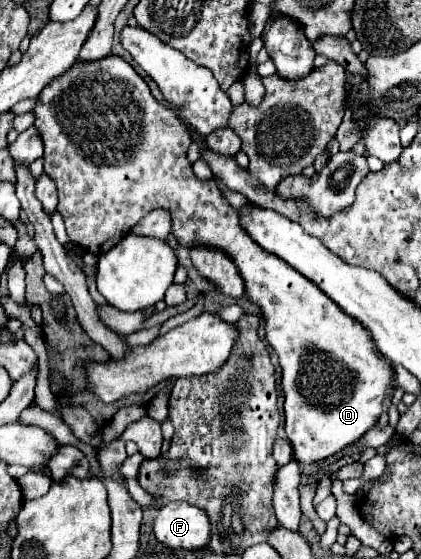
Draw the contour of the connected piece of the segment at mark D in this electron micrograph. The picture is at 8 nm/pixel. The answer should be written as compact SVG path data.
M106 56L106 58L102 58L98 62L90 62L90 64L74 64L70 68L70 72L62 74L60 78L56 78L52 84L48 84L40 92L38 104L34 108L34 114L36 114L34 126L40 130L40 136L42 136L42 142L44 142L44 172L48 176L52 176L54 182L56 182L56 186L58 186L58 212L64 218L68 238L74 244L78 244L84 252L90 252L94 256L102 256L104 252L108 252L110 248L114 248L130 232L130 228L142 216L146 216L154 208L166 208L172 214L172 232L174 232L174 236L176 236L176 240L180 244L188 244L188 246L192 246L192 244L204 244L204 246L212 246L212 248L222 248L228 256L232 256L232 260L236 262L236 266L238 266L238 270L240 270L240 274L242 274L242 278L246 282L246 294L248 294L248 298L254 304L260 306L260 312L262 312L262 318L264 318L264 330L266 330L268 344L274 348L274 352L280 358L280 366L282 366L282 388L284 388L284 396L286 396L286 400L284 400L284 410L286 410L286 436L288 436L288 440L292 444L292 450L294 450L294 456L296 456L298 462L312 464L316 460L324 460L328 456L334 456L342 448L358 442L376 424L376 420L380 418L380 414L384 410L386 396L394 390L396 376L394 376L394 368L392 368L390 360L384 358L376 350L370 332L366 332L366 328L362 328L362 324L358 324L358 320L354 320L352 316L346 316L314 282L306 280L306 276L298 274L294 268L290 268L284 260L276 258L274 254L266 254L254 240L250 240L250 236L238 224L238 210L234 210L230 206L230 202L224 198L224 194L218 188L218 182L216 180L198 180L192 174L192 166L186 160L186 150L192 144L192 140L190 140L190 136L186 132L184 122L174 114L174 110L166 108L164 104L160 104L150 94L148 84L138 76L138 72L126 60L122 60L120 56Z

